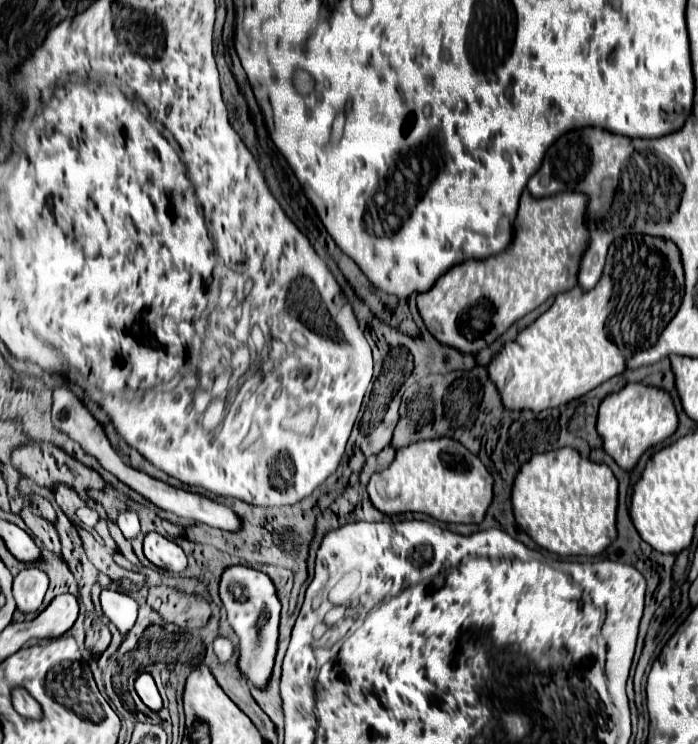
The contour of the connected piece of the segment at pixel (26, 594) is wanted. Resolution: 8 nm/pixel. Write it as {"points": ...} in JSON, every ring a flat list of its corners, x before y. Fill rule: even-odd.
{"points":[[31,565,19,571,17,577,13,579,13,597,17,609,23,613,35,613,43,603,47,585,49,579,41,569]]}

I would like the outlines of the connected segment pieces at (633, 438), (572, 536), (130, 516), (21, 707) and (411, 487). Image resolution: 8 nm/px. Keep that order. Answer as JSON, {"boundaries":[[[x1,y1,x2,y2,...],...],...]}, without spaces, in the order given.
{"boundaries":[[[627,383,621,391,607,395,597,413,597,431,603,439,603,449,625,471,633,471,639,457,649,447,671,437,677,425,679,421,669,393,641,383]],[[563,447,525,461,513,485,513,515,517,525,543,549,561,557,599,555,617,537,617,479,605,463,583,459,579,451]],[[121,509,119,511,117,525,119,525,119,529,123,531,123,535,127,539,133,539,139,533,139,517,133,511,129,511,129,509]],[[15,689,13,691,13,705,15,705,15,711,23,717,31,717,31,719,39,719,41,717,41,707,39,703,27,695,23,689]],[[441,437,399,449,395,461,369,479,367,493,385,515,425,513,443,523,481,523,493,499,493,477,459,441]]]}

